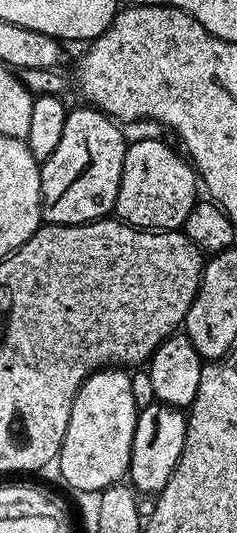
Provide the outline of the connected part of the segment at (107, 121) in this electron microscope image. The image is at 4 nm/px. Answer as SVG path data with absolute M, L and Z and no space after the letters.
M89 104L67 113L60 145L40 166L43 223L83 226L85 222L96 222L114 214L128 145L128 138L122 135L121 129L123 127L115 119Z

